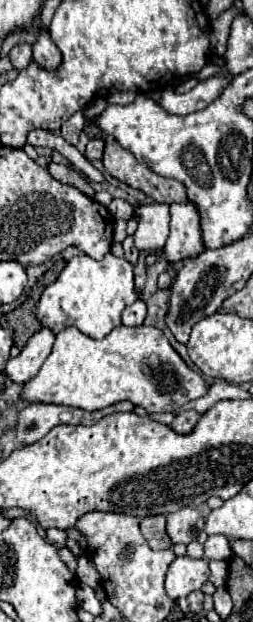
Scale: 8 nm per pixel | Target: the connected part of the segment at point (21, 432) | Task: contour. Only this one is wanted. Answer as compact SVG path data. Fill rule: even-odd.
M120 401L120 403L114 403L114 405L106 407L106 409L88 413L88 411L76 409L76 407L30 403L26 409L22 409L18 413L18 441L22 445L32 445L32 443L40 441L52 427L56 427L60 423L94 425L96 421L100 421L106 415L132 411L132 407L134 405L130 401Z

